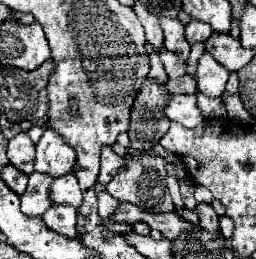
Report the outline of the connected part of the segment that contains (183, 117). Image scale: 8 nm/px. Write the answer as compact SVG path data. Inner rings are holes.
M173 95L163 113L169 121L177 121L183 127L195 127L203 123L203 115L197 107L195 95Z

